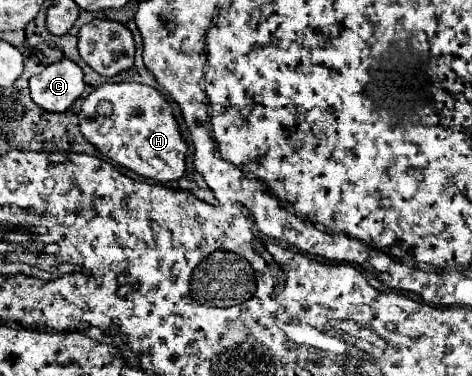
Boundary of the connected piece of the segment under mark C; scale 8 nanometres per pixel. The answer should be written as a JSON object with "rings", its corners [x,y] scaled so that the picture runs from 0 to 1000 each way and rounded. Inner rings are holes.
{"rings":[[[133,154],[61,213],[66,261],[100,298],[138,298],[176,250],[176,186]]]}

